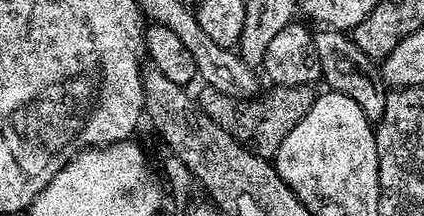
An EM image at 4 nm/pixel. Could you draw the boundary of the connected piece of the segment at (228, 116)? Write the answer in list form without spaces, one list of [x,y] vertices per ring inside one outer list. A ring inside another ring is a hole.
[[[312,85],[273,86],[266,92],[265,98],[263,94],[250,101],[246,105],[249,107],[242,114],[236,114],[233,111],[234,99],[226,98],[225,94],[218,90],[205,88],[202,89],[201,98],[199,94],[199,105],[207,116],[211,116],[211,120],[215,120],[215,124],[219,124],[219,128],[231,132],[231,136],[235,136],[235,140],[239,140],[242,146],[252,148],[260,158],[272,159],[291,128],[295,128],[295,124],[299,124],[299,120],[303,120],[303,116],[311,108],[315,97],[313,89]]]

